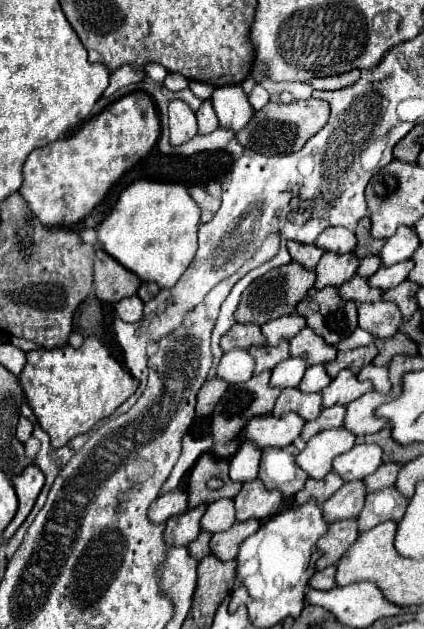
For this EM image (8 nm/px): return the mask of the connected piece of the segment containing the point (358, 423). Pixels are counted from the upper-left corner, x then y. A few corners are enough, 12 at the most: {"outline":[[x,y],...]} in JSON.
{"outline":[[376,389],[346,405],[344,427],[364,437],[380,431],[386,419],[376,409],[402,389]]}

